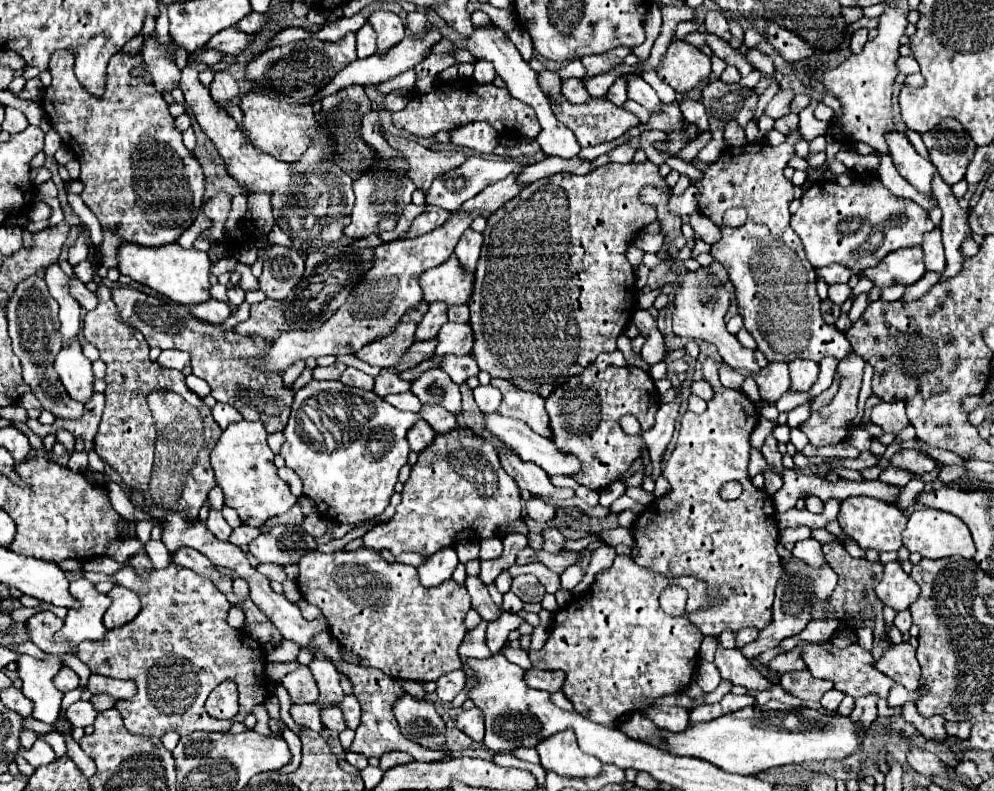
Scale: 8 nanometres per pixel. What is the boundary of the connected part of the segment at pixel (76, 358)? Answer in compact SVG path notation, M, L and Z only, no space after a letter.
M75 342L75 346L71 346L69 350L61 350L57 354L55 372L59 374L59 378L71 398L75 398L83 404L91 398L95 376L91 370L91 362L81 354L79 342Z

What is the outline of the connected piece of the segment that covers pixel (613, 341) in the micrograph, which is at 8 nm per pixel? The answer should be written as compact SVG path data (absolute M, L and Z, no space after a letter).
M649 160L645 164L607 164L607 166L601 166L599 170L591 170L589 174L583 174L583 176L555 174L551 178L533 182L531 186L525 186L515 198L505 202L503 208L499 208L495 214L491 214L491 218L487 220L487 228L483 232L485 240L483 240L483 248L481 248L479 266L475 270L473 294L469 298L469 308L471 308L469 324L473 320L473 336L475 336L473 356L477 360L479 370L489 372L493 378L509 380L521 390L535 392L535 394L547 398L555 388L565 384L571 376L581 374L597 358L597 354L613 352L617 348L619 334L623 332L623 328L627 328L627 324L631 322L631 314L637 310L637 294L639 294L639 290L635 286L635 270L627 260L627 248L631 246L631 238L635 238L635 234L641 228L645 228L647 224L657 220L657 208L641 202L639 192L645 186L653 186L663 192L671 190L669 184L665 182L665 178L659 174L659 168L655 164L651 164Z

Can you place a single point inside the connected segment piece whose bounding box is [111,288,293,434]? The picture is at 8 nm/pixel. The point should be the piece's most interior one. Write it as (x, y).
(216, 357)

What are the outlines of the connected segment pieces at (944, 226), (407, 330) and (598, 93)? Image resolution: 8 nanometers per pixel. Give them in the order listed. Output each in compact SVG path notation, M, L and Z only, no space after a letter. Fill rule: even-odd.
M935 174L935 196L939 200L939 206L943 210L943 222L941 222L941 232L943 232L943 246L945 246L945 256L947 256L947 268L941 274L941 282L947 278L957 276L963 270L963 252L961 244L971 238L971 226L967 222L969 210L963 210L957 204L957 198L953 196L951 188L941 182L941 178Z
M401 320L401 322L397 322L397 326L389 334L365 344L361 350L355 352L355 356L371 366L393 368L401 362L405 352L411 348L415 328L417 328L415 322Z
M609 70L609 72L603 72L603 74L591 76L591 78L583 78L583 82L585 82L585 88L589 90L591 96L595 96L595 98L605 98L607 90L609 90L611 84L617 80L617 76L621 76L621 74L615 72L615 70Z

